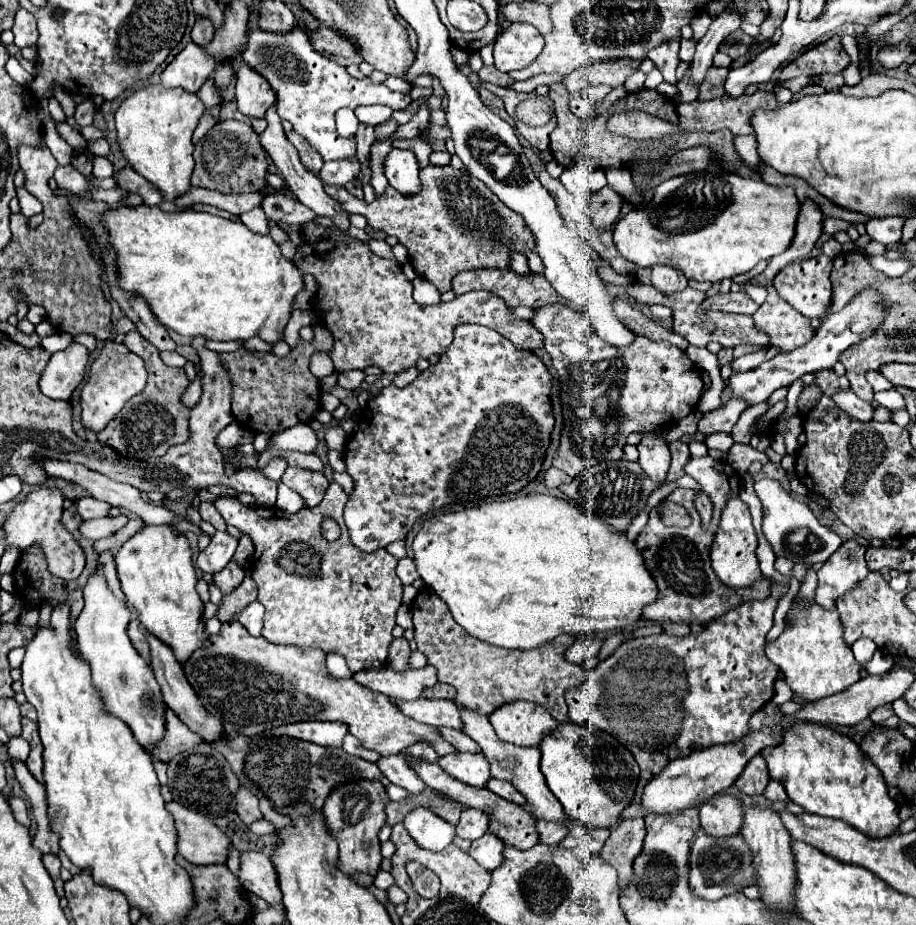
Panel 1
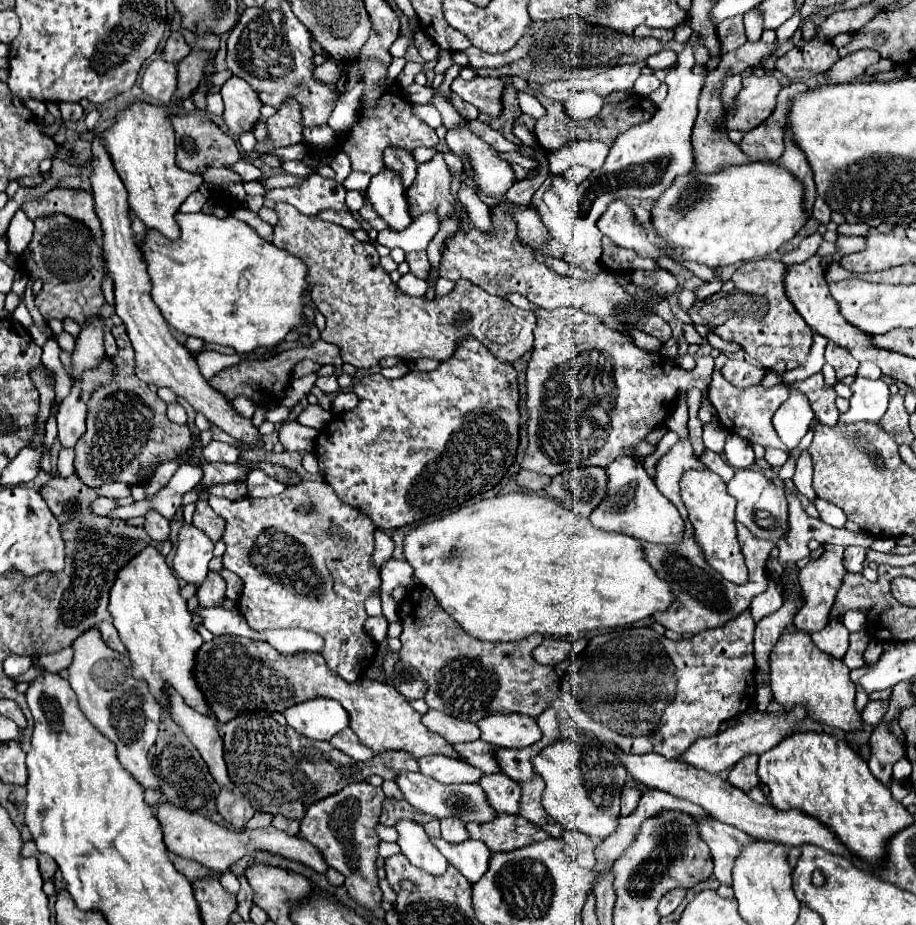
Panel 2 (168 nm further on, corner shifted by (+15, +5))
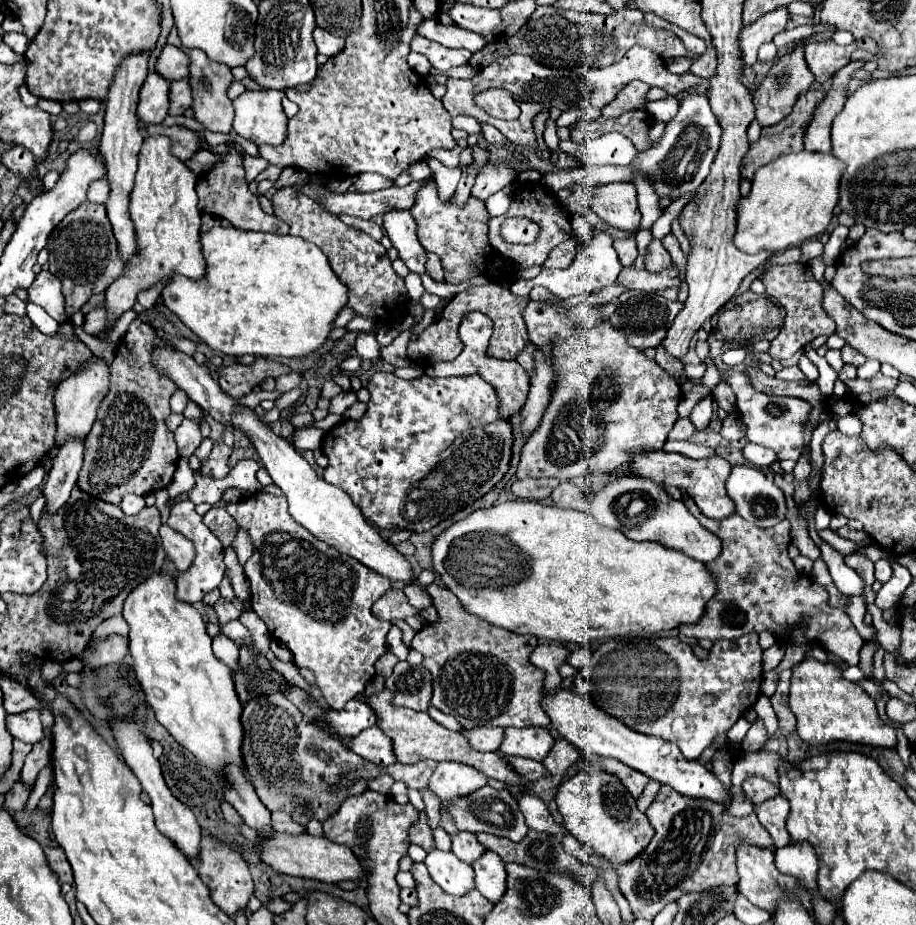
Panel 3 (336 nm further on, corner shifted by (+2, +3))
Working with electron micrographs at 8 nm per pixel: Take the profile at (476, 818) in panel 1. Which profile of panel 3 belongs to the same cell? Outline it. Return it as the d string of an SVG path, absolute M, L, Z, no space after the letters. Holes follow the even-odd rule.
M458 832L452 838L452 852L466 864L474 864L474 860L478 860L478 856L482 856L482 852L486 852L482 848L482 844L476 840L474 834L470 832Z

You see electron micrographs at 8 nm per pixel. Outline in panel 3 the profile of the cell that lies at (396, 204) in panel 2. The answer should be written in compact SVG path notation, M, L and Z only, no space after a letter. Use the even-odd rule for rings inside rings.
M388 212L384 214L384 228L392 246L400 252L400 258L410 272L426 274L426 250L416 238L416 222L410 212Z

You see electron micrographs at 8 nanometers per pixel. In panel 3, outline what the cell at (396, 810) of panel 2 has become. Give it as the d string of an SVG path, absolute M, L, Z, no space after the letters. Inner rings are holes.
M424 812L420 814L418 824L410 830L410 840L412 840L412 844L422 846L426 852L430 852L430 850L436 848L434 846L434 836L432 836L432 830L428 826L428 820L426 820L426 814Z

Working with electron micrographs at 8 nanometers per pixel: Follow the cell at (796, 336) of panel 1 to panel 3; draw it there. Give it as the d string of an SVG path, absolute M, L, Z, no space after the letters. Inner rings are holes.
M788 264L788 266L772 266L764 272L762 278L764 286L766 286L766 294L772 296L774 300L780 302L780 306L784 306L786 310L786 318L784 324L780 328L780 334L770 342L770 350L768 354L776 360L784 360L784 358L792 358L798 350L802 350L808 342L812 342L816 336L820 334L834 334L836 324L834 320L826 314L826 310L822 308L822 286L814 280L810 266L806 264Z

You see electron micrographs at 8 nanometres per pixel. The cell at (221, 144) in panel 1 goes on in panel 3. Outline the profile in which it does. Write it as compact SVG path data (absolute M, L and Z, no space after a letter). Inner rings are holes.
M156 124L156 126L148 126L144 132L144 140L148 136L168 136L172 140L172 154L176 158L180 158L182 162L186 162L190 156L194 156L194 152L200 148L200 140L192 130L186 130L184 126L164 126L164 124Z

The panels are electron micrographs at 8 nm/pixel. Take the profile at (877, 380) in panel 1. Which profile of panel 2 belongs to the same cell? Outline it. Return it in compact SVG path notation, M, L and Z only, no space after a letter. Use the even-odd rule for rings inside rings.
M863 362L863 364L859 364L857 376L869 378L869 380L877 380L877 378L881 378L881 370L877 370L877 366L873 362Z

